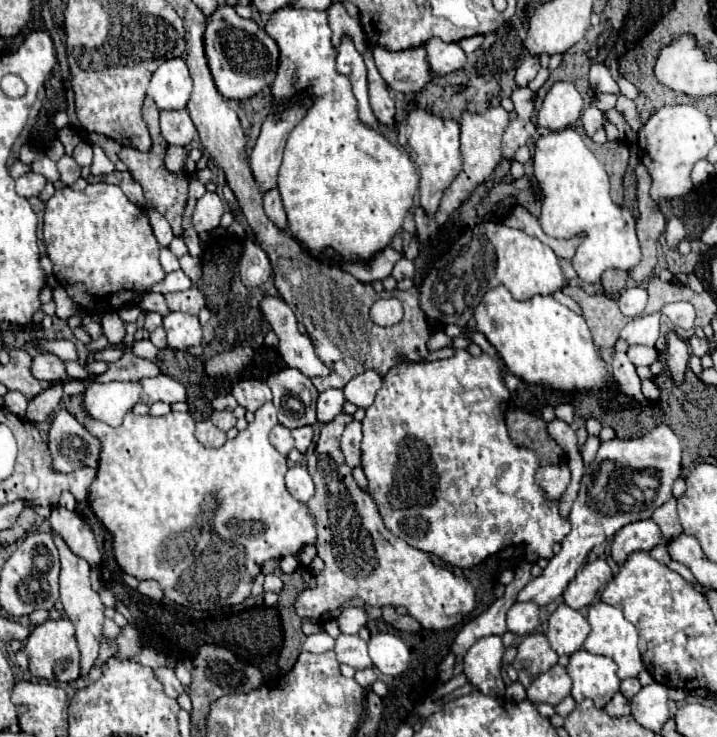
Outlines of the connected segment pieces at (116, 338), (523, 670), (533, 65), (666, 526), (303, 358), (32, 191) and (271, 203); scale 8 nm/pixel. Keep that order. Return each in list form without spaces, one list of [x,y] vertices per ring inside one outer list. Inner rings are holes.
[[[110,311],[110,313],[102,315],[102,331],[108,337],[108,345],[116,345],[126,337],[126,325],[118,317],[116,311]]]
[[[530,633],[518,645],[518,655],[512,667],[518,673],[518,681],[524,687],[528,687],[536,675],[552,669],[556,663],[558,663],[558,655],[550,647],[548,639],[542,633]]]
[[[526,55],[522,65],[516,69],[516,83],[520,87],[526,87],[538,73],[540,69],[540,57],[538,55]]]
[[[670,497],[668,503],[660,505],[660,507],[654,511],[652,521],[660,527],[664,541],[680,535],[680,533],[682,533],[682,527],[680,527],[678,513],[676,513],[676,497]]]
[[[264,297],[260,311],[280,339],[278,351],[288,367],[302,371],[306,377],[328,377],[332,369],[316,355],[308,335],[298,331],[298,321],[282,297]]]
[[[26,173],[20,179],[16,179],[16,193],[20,197],[38,197],[42,193],[42,189],[46,187],[46,177],[38,175],[38,173]]]
[[[272,189],[272,191],[268,191],[264,195],[264,211],[266,211],[268,219],[272,219],[272,223],[276,227],[280,227],[282,231],[288,231],[288,219],[286,219],[286,213],[284,213],[278,189]]]

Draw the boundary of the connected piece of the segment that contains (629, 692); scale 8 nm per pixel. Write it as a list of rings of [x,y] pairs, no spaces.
[[[624,679],[622,681],[622,685],[620,685],[620,693],[626,697],[626,699],[630,699],[630,697],[634,697],[638,691],[640,691],[640,683],[638,683],[638,679]]]

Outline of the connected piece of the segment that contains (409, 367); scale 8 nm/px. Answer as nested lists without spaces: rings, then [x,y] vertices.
[[[458,349],[452,357],[448,359],[440,359],[440,361],[432,361],[432,363],[414,363],[414,361],[404,361],[400,365],[396,365],[394,369],[390,369],[384,377],[382,389],[378,391],[374,403],[366,409],[366,417],[362,421],[362,469],[364,475],[368,479],[368,491],[374,499],[374,503],[378,505],[378,511],[384,519],[384,525],[400,539],[404,539],[408,545],[438,555],[442,561],[454,565],[454,567],[472,567],[478,565],[480,561],[484,561],[486,557],[498,553],[500,549],[508,547],[508,545],[524,545],[526,551],[526,559],[530,563],[536,563],[538,559],[550,559],[554,555],[554,545],[562,543],[562,539],[568,535],[570,521],[568,517],[562,517],[558,511],[558,501],[550,501],[546,499],[544,491],[540,489],[540,485],[536,483],[536,471],[540,467],[540,461],[536,457],[536,453],[528,447],[518,447],[512,443],[506,423],[504,423],[504,413],[508,409],[508,389],[504,385],[502,379],[502,369],[500,363],[490,357],[488,353],[480,353],[478,357],[470,355],[464,349]]]

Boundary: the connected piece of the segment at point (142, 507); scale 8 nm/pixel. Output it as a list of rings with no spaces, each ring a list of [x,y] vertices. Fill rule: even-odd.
[[[268,401],[256,411],[256,421],[240,431],[236,439],[226,441],[220,449],[210,449],[194,437],[190,413],[172,411],[164,417],[150,417],[130,411],[116,429],[86,415],[84,427],[102,443],[98,475],[90,485],[88,503],[98,521],[114,537],[112,549],[120,569],[138,581],[158,581],[164,595],[184,607],[226,607],[250,597],[254,577],[262,571],[264,561],[298,555],[306,545],[314,545],[316,519],[306,503],[288,493],[284,485],[288,459],[268,441],[270,429],[276,423],[276,409]]]

